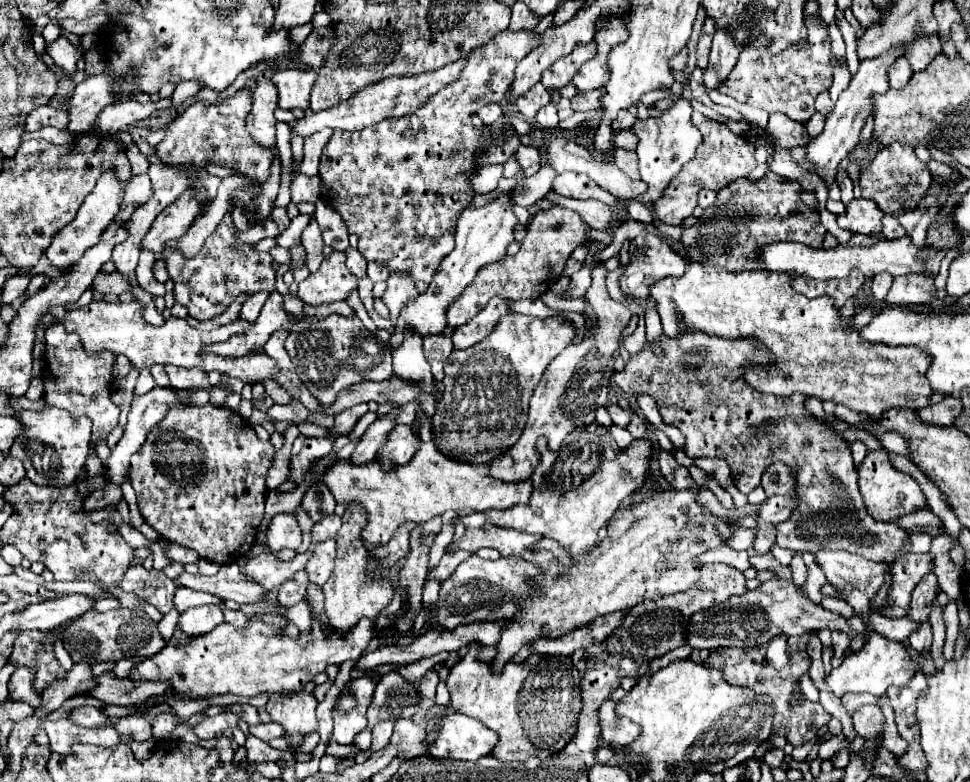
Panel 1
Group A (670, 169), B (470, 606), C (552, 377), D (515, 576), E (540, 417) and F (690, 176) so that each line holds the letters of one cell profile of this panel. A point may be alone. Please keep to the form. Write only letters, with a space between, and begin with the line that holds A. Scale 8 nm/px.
A
B D
C E
F

